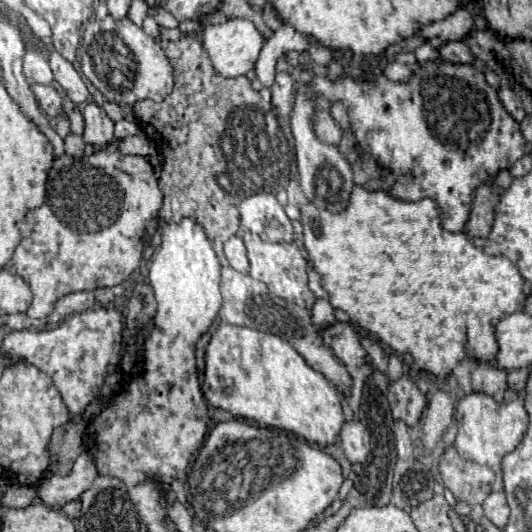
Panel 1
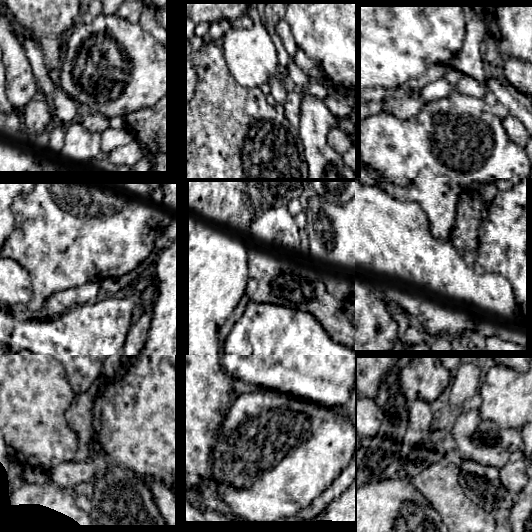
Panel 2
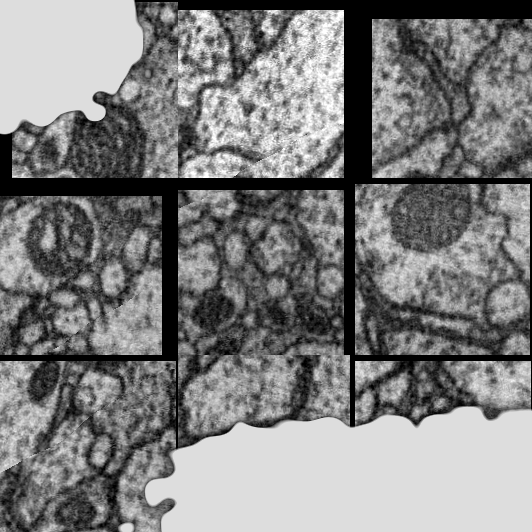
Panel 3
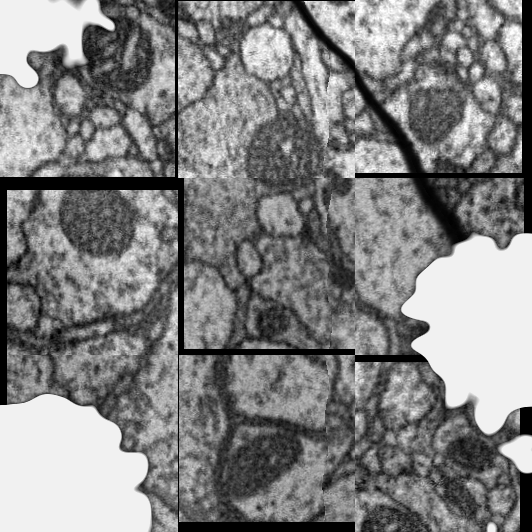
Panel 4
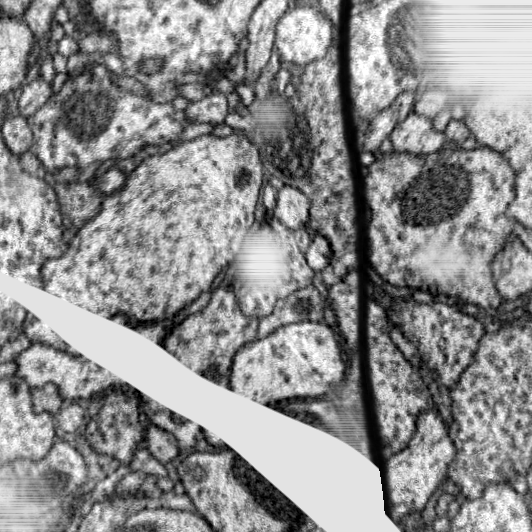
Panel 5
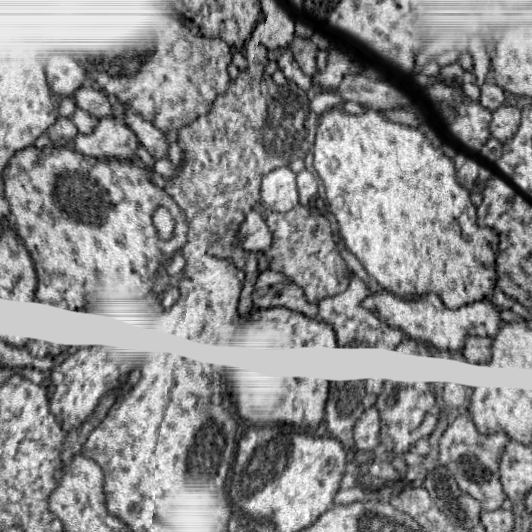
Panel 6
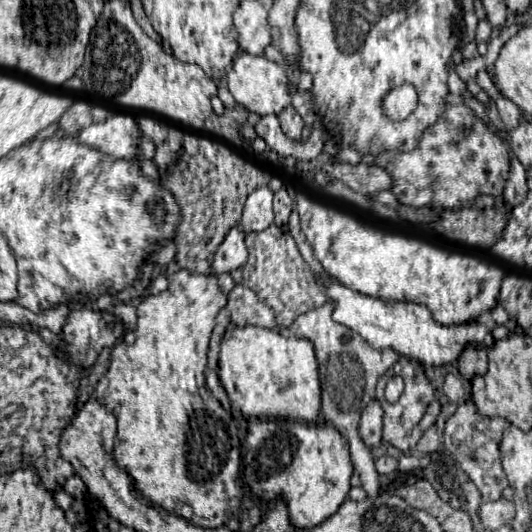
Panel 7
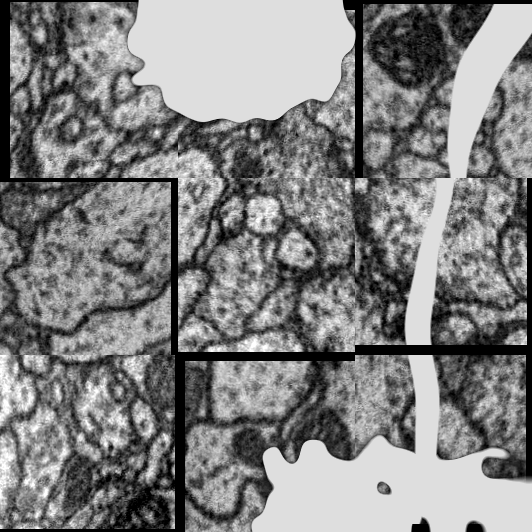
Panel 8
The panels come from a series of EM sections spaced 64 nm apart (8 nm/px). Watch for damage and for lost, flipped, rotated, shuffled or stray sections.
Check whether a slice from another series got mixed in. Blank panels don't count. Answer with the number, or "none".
none

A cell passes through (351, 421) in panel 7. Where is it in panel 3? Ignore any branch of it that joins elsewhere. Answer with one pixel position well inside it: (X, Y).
(327, 209)

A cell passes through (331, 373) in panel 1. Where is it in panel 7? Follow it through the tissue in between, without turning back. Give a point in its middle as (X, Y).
(246, 309)

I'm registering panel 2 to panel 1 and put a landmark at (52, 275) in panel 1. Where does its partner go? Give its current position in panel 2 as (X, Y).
(50, 264)

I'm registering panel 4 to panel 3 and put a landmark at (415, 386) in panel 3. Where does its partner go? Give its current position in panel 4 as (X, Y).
(465, 22)

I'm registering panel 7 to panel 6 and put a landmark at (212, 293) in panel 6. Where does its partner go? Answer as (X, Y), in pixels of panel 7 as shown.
(190, 312)

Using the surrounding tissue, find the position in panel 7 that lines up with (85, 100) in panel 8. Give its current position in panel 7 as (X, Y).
(442, 116)

